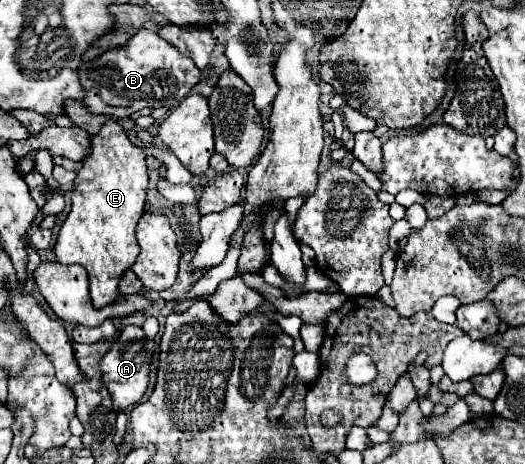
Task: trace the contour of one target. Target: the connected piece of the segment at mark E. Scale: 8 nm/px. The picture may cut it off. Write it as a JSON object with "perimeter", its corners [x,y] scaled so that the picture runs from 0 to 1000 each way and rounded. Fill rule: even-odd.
{"perimeter":[[[211,256],[173,300],[173,334],[158,343],[158,364],[139,390],[139,450],[128,463],[105,524],[109,563],[120,571],[158,571],[170,588],[170,627],[181,666],[196,666],[227,644],[227,606],[265,550],[257,489],[272,463],[280,420],[276,325],[257,317],[234,274]]]}

